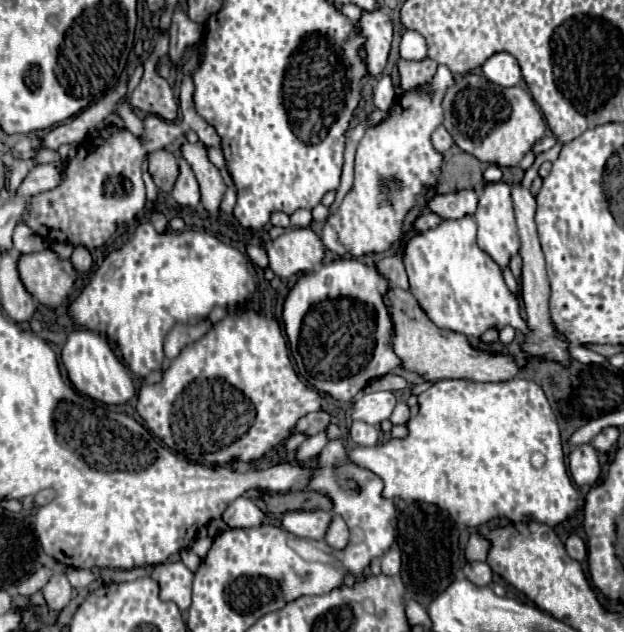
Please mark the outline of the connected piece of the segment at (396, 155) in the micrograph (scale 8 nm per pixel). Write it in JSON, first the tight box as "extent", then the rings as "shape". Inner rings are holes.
{"extent":[320,65,452,257],"shape":[[[438,65],[438,73],[430,85],[402,93],[388,111],[388,119],[364,133],[356,151],[354,185],[336,213],[328,215],[320,233],[326,249],[340,257],[362,257],[386,251],[402,237],[404,215],[416,205],[422,187],[432,189],[438,181],[442,155],[432,147],[430,135],[442,125],[442,93],[452,83],[452,71],[446,65]]]}

